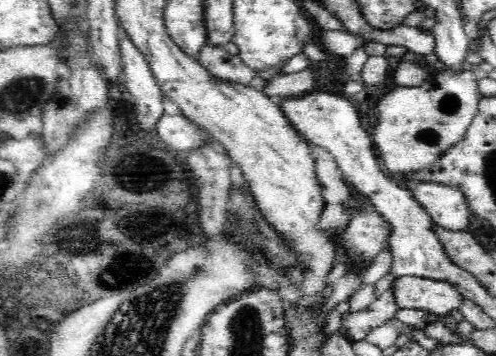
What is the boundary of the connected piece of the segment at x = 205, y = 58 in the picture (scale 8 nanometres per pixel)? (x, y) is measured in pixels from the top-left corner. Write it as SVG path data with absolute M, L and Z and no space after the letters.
M205 43L205 47L197 53L198 62L215 77L223 81L232 81L239 85L251 85L255 72L247 67L239 55L231 55L223 46L215 47Z

